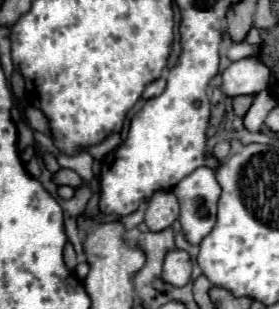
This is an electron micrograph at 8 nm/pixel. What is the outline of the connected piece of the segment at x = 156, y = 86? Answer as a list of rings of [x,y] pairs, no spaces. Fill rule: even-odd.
[[[159,77],[159,79],[151,81],[151,83],[145,87],[145,91],[143,91],[143,99],[157,97],[157,95],[161,95],[163,91],[165,91],[165,77]]]

